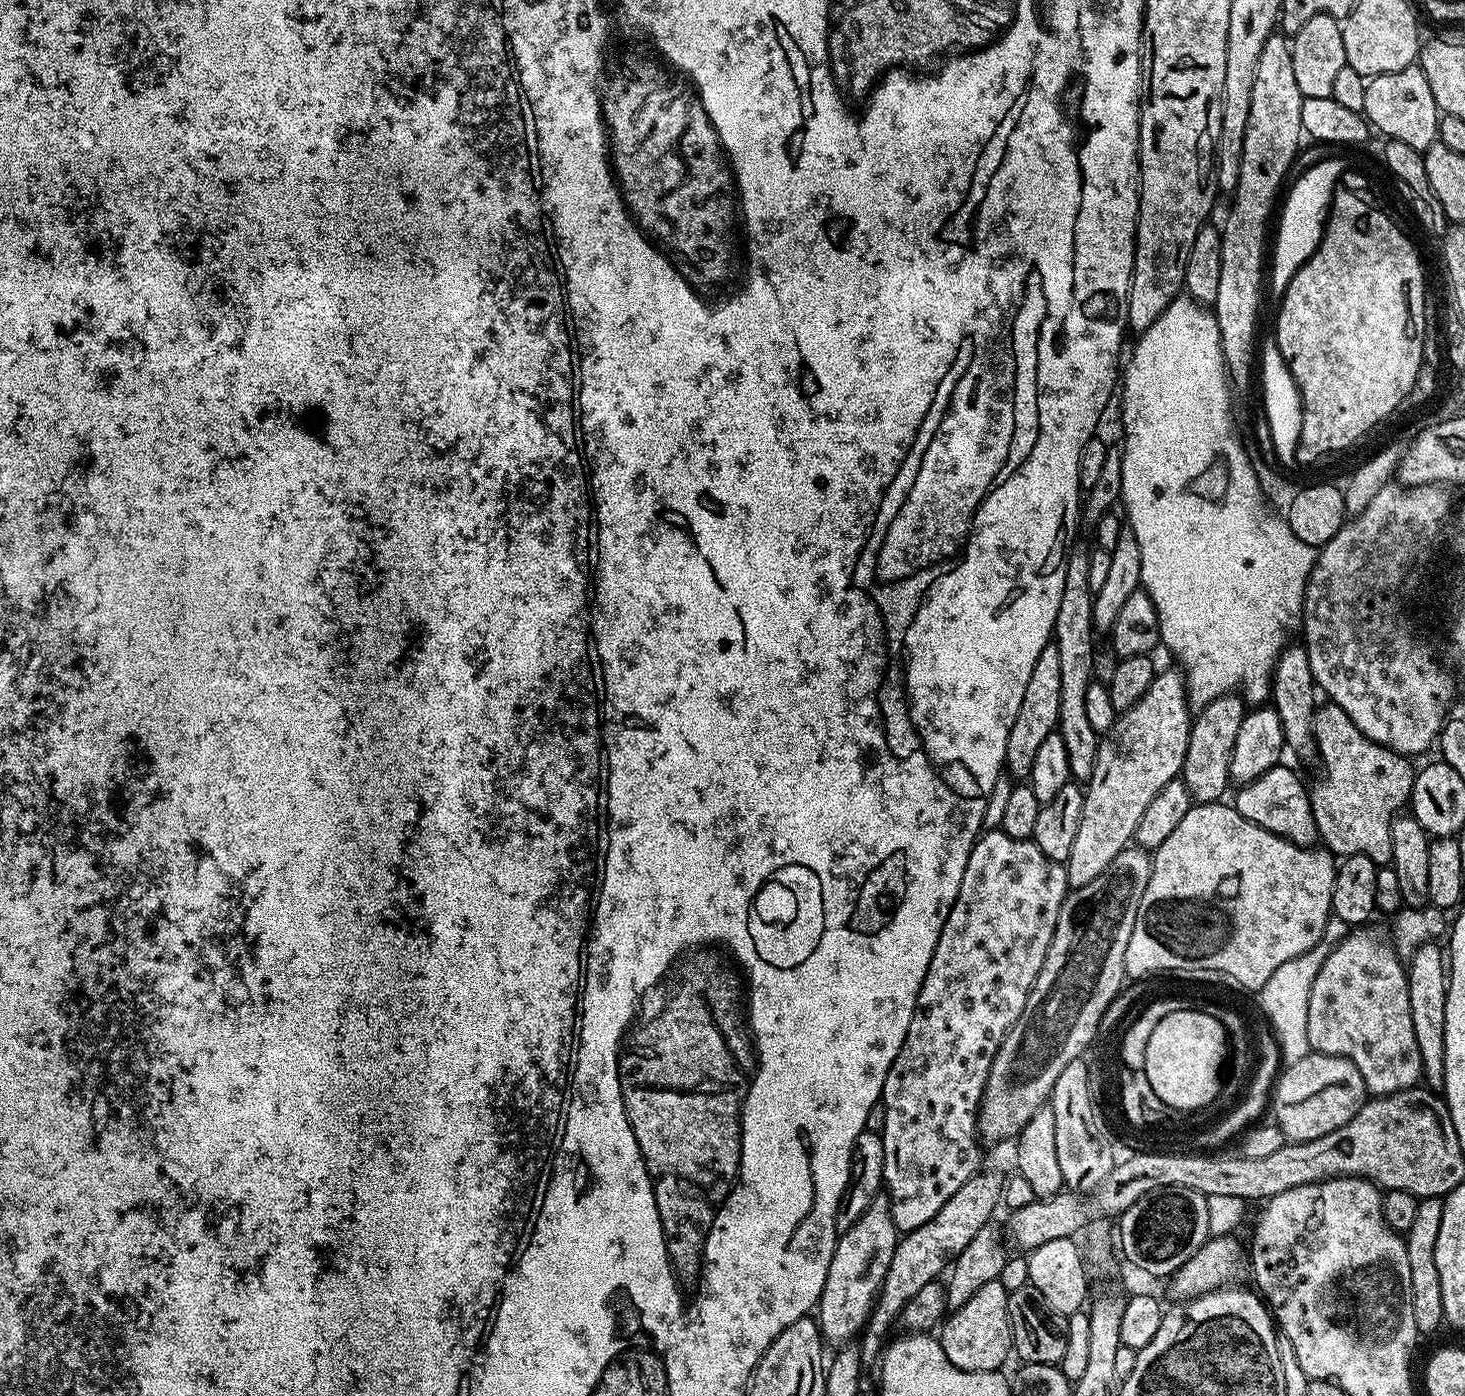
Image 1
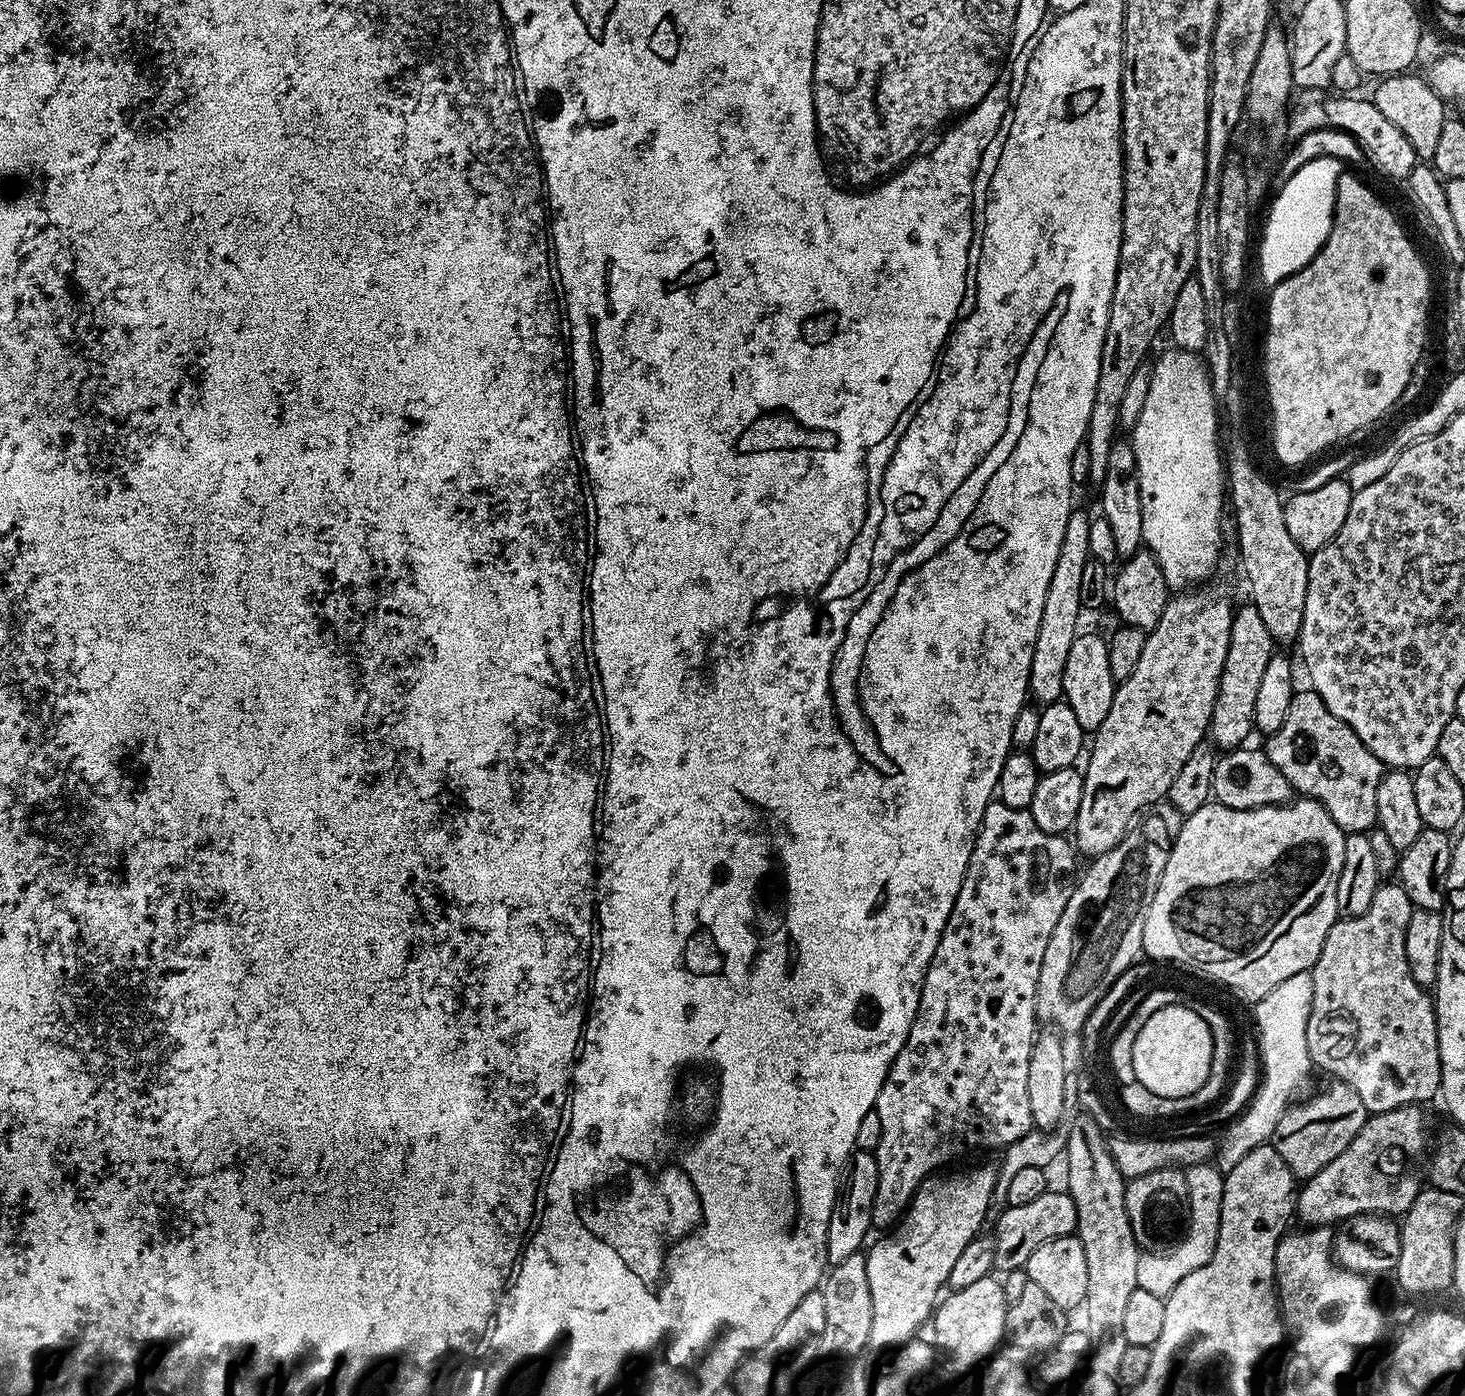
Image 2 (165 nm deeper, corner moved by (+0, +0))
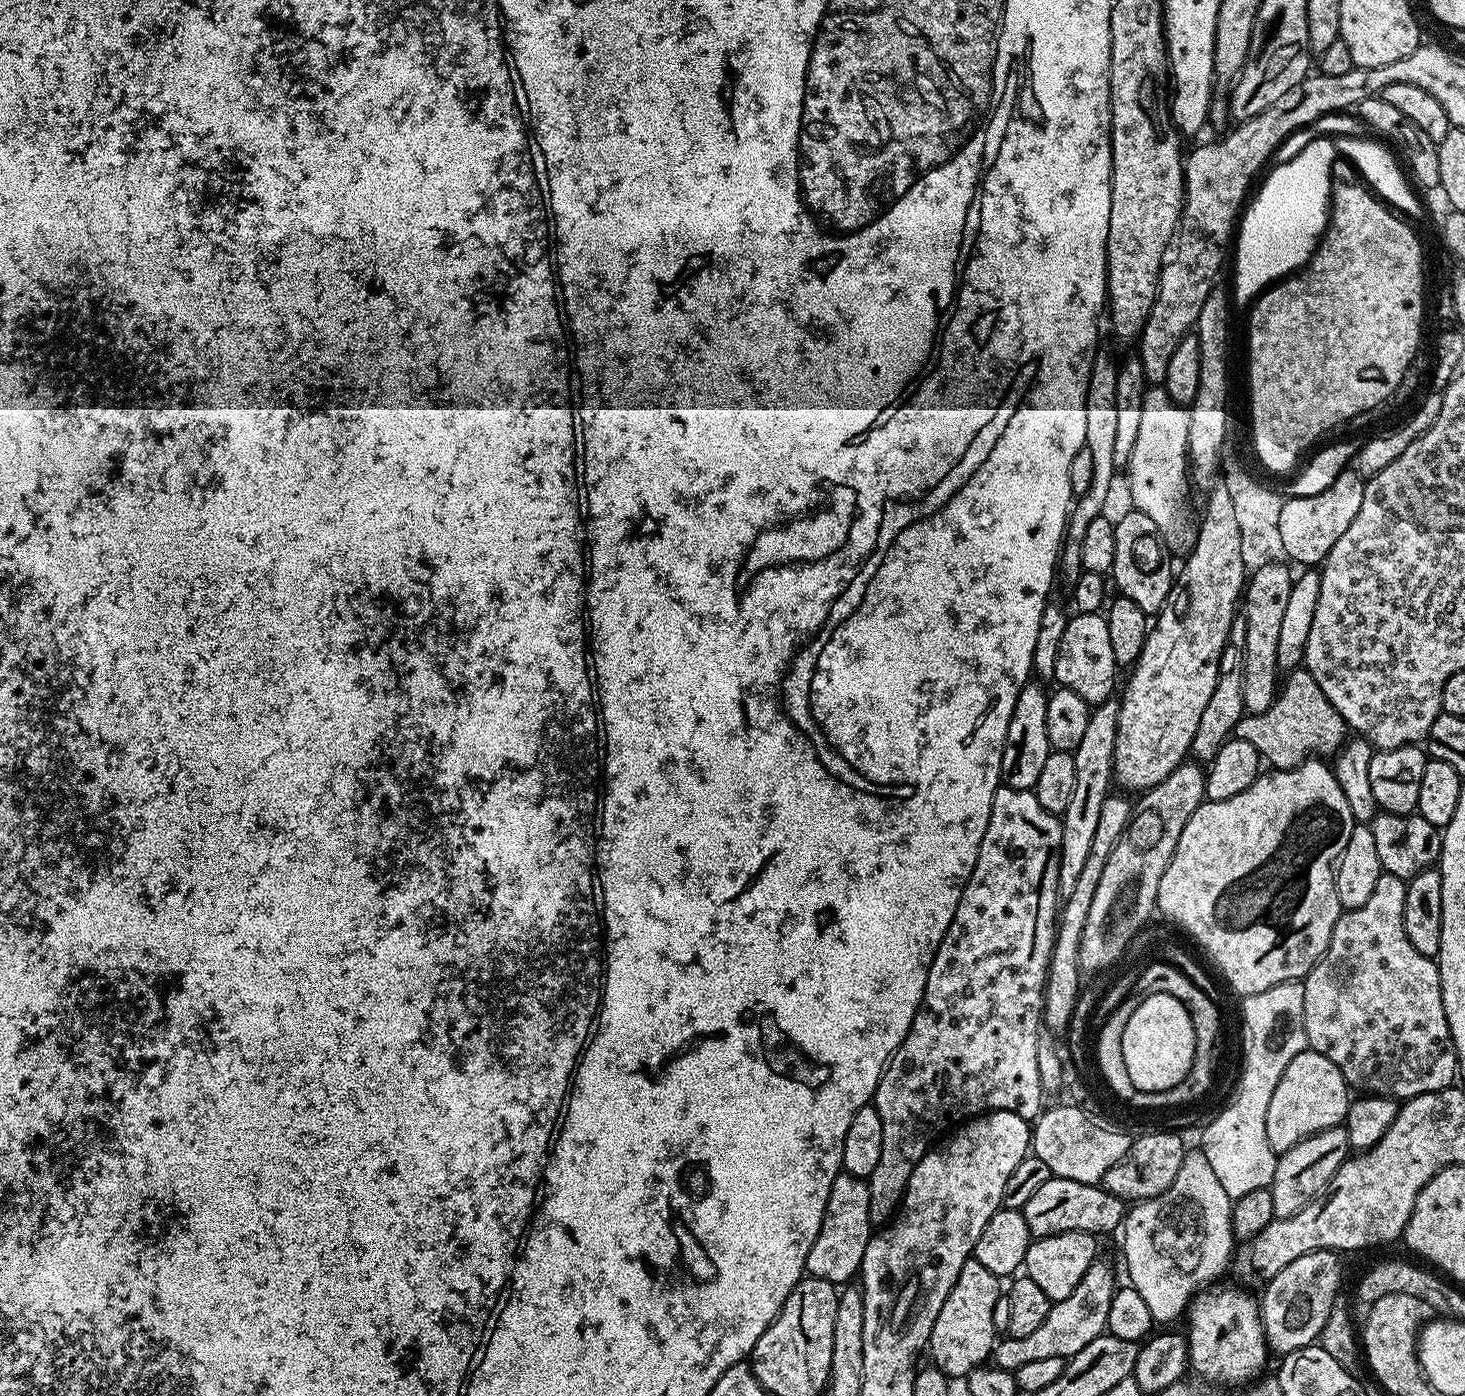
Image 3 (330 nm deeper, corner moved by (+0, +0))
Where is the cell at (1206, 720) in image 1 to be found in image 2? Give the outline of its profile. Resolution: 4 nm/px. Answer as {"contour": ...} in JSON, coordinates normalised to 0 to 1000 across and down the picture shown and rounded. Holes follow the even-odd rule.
{"contour":[[[854,431],[843,436],[840,451],[840,463],[837,468],[837,477],[834,477],[834,486],[831,489],[831,497],[827,509],[827,532],[831,537],[840,537],[847,535],[852,527],[856,524],[856,502],[864,480],[864,474],[870,468],[870,459],[861,440]]]}

